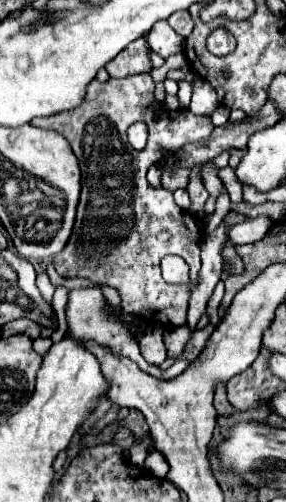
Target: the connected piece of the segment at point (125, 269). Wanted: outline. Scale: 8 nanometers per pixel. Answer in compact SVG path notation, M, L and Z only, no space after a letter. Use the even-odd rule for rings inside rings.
M147 72L127 76L127 78L109 78L103 84L99 80L91 80L87 86L87 94L77 108L59 112L53 116L33 118L31 124L39 128L51 128L63 134L69 140L81 164L81 202L77 208L77 220L71 234L71 242L67 242L67 248L53 258L55 270L61 276L71 276L71 278L81 276L81 278L89 278L95 284L113 286L121 294L125 312L137 314L143 320L153 320L167 326L181 326L187 320L189 292L197 284L197 276L201 268L201 260L199 260L201 224L199 224L199 234L197 234L197 218L187 212L181 212L179 206L175 206L173 194L169 190L151 188L145 180L145 174L149 166L165 158L163 156L165 152L175 154L187 142L207 140L213 134L215 126L209 116L193 114L187 108L185 108L185 116L181 110L175 110L177 114L171 112L169 108L165 108L161 102L155 100L153 90L155 90L155 82ZM135 122L145 122L149 126L149 148L145 150L129 148L127 128ZM165 254L177 254L181 258L187 258L187 264L191 268L189 284L173 286L161 278L159 262Z

